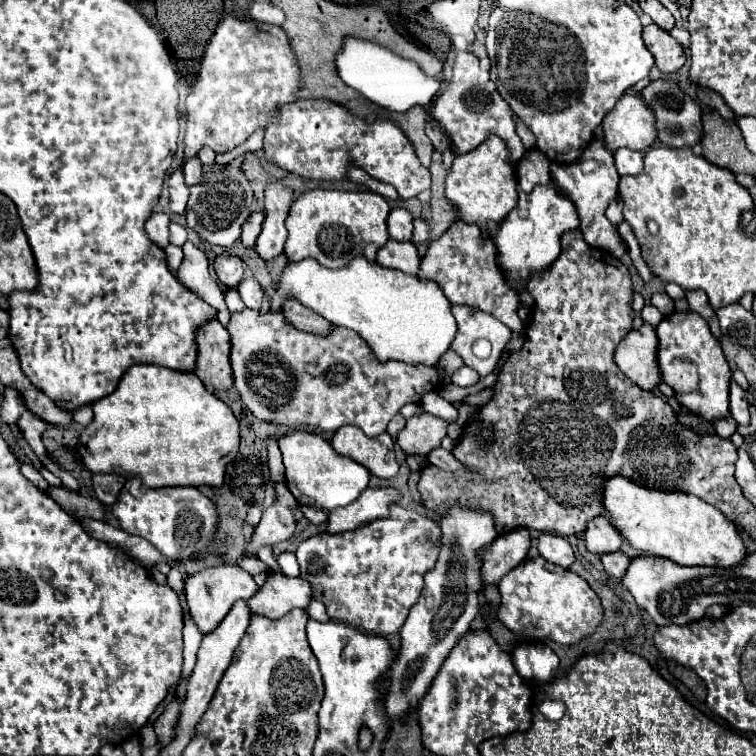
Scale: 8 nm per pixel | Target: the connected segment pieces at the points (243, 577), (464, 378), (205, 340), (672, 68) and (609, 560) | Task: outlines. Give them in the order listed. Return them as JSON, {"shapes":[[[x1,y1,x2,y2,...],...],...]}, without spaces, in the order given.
{"shapes":[[[219,564,215,568,205,568,205,570,199,570,191,576,187,576,185,578,185,592,187,592,189,610,191,610,191,616,193,616,195,624,199,626,199,630,203,634,209,634,221,624,221,620,225,618,229,608,237,600,249,600,257,592,257,586,255,586,253,576,245,570,241,570,239,566]],[[469,366,459,368,459,370,453,372,453,376,451,376,451,384,457,384,457,386,473,386,477,380,479,380,477,372,475,372,473,368,469,368]],[[219,320,197,330,197,366,195,374,207,388,227,390,233,386,229,364,229,332]],[[657,24,643,28,643,42,647,50,655,56,655,66,663,74,673,74,685,64,683,46,669,36,669,32,661,30]],[[611,552,611,554,603,554,601,562,603,562,605,572,611,578,621,578,625,574,625,570,629,568,631,558,627,554,623,554,623,552]]]}

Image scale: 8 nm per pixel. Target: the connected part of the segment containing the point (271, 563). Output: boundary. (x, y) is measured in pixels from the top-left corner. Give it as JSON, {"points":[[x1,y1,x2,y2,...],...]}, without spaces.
{"points":[[262,547,257,552,257,557,265,562,270,570,281,573,276,557,273,555,272,548]]}

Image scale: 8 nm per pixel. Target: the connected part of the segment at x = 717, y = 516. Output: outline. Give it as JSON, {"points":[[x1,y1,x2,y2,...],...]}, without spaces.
{"points":[[613,476,605,484,605,510,611,522,639,554,663,556,681,566,733,568,747,556,747,548,737,526,715,506,693,494,647,490,623,476]]}

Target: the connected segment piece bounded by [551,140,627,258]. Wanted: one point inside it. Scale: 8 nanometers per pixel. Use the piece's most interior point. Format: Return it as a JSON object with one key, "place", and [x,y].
{"place":[591,192]}

